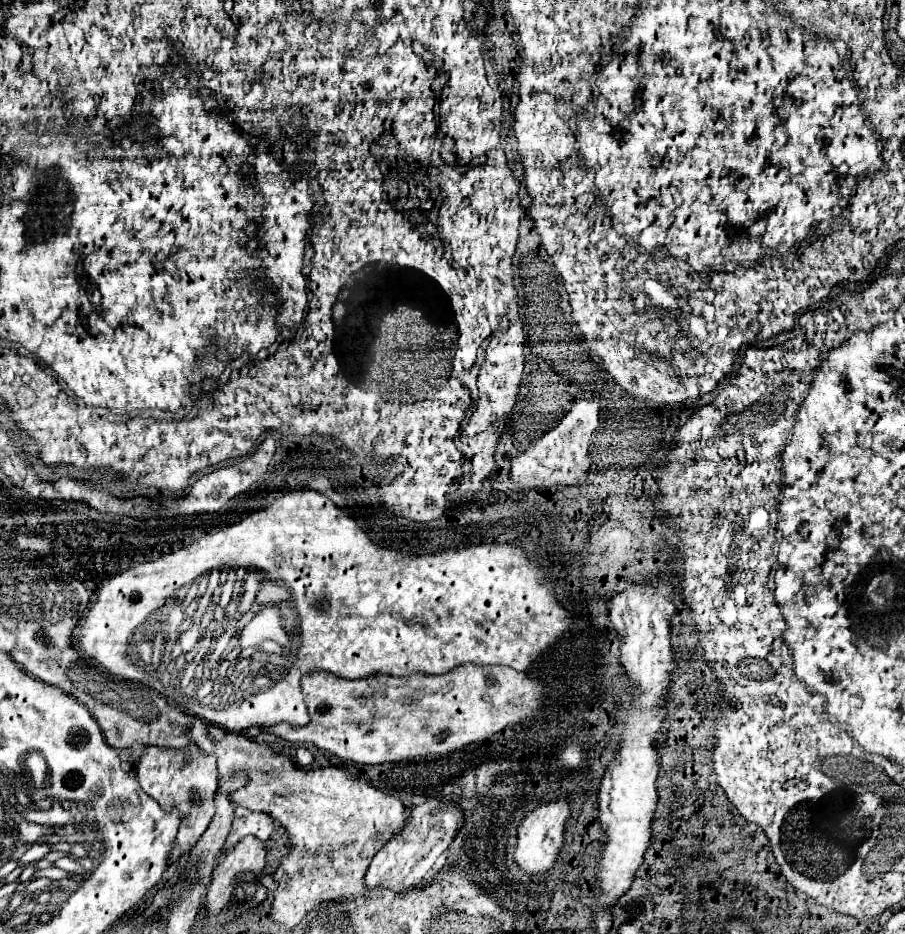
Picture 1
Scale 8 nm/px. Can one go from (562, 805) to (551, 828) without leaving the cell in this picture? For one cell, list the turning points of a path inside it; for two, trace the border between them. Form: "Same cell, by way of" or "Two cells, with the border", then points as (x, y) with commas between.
Same cell, by way of (559, 820)

